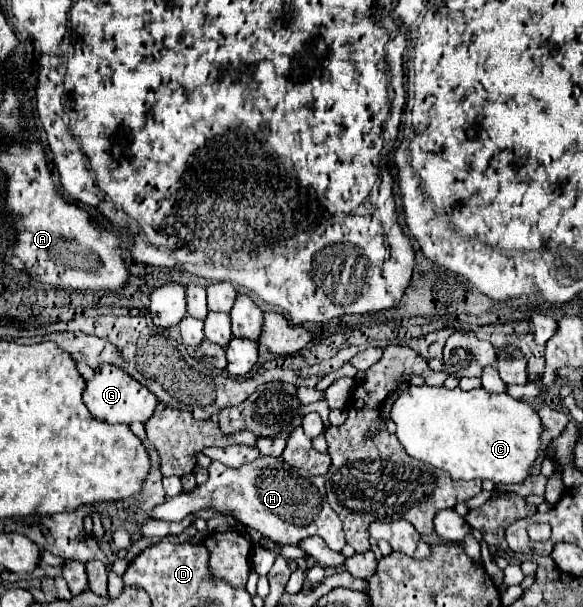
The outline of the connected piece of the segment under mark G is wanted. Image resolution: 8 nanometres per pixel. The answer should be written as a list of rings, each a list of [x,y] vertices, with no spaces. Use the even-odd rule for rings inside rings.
[[[106,364],[106,366],[100,366],[96,370],[94,378],[86,382],[84,404],[88,406],[90,414],[100,422],[106,422],[106,424],[132,424],[134,420],[136,422],[146,422],[150,418],[150,414],[154,414],[154,408],[156,408],[158,400],[146,386],[142,386],[140,382],[130,378],[124,370]]]

